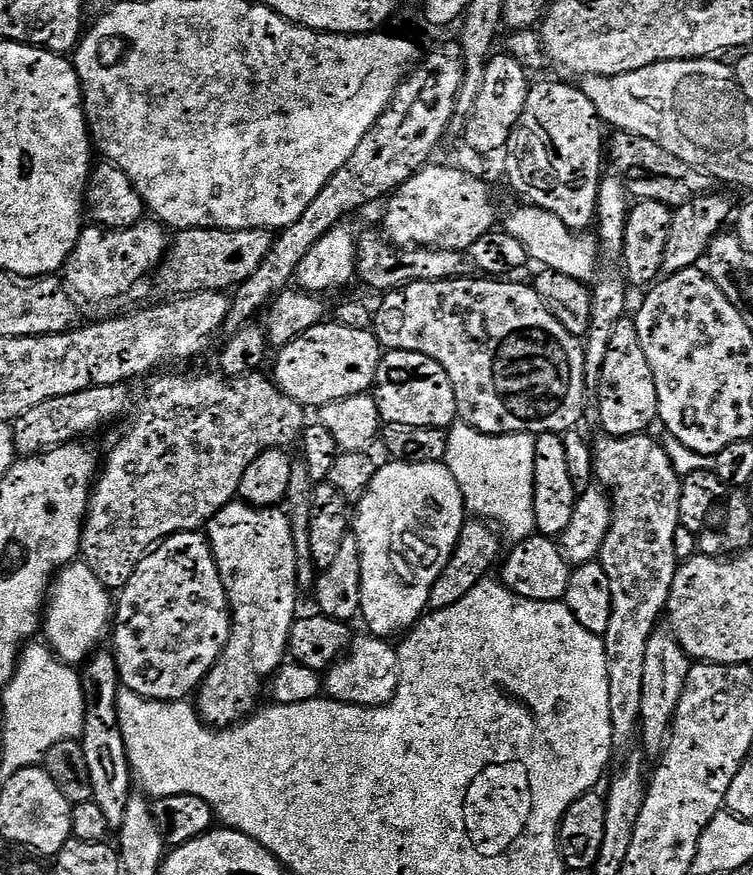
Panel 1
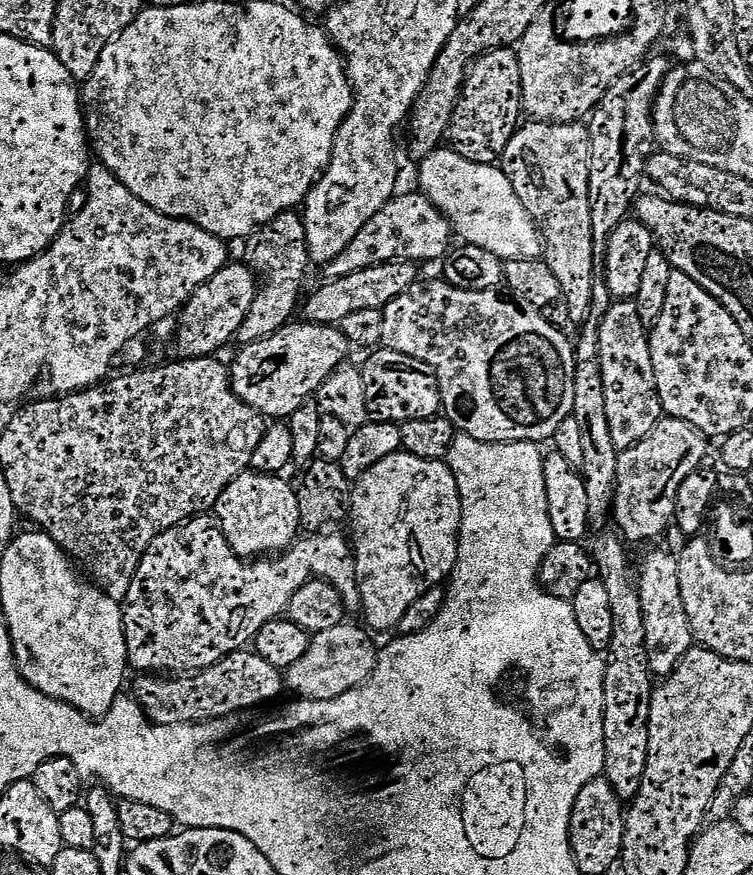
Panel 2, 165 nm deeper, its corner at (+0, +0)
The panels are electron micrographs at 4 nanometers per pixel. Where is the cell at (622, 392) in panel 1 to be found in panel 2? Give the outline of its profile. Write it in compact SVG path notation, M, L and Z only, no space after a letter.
M635 299L613 302L600 323L598 342L606 415L614 446L619 450L642 442L665 415L658 398L658 382L654 382L654 362L650 358L648 333L649 329L642 318L638 318Z

